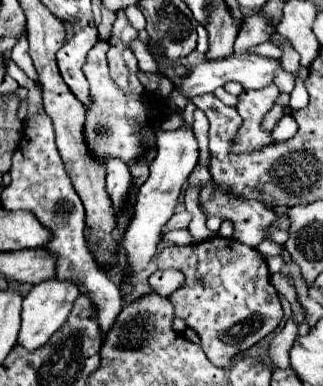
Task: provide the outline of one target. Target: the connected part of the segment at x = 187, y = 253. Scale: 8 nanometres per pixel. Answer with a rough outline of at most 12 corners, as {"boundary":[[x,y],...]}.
{"boundary":[[235,239],[169,245],[169,295],[221,369],[283,319],[265,257]]}

